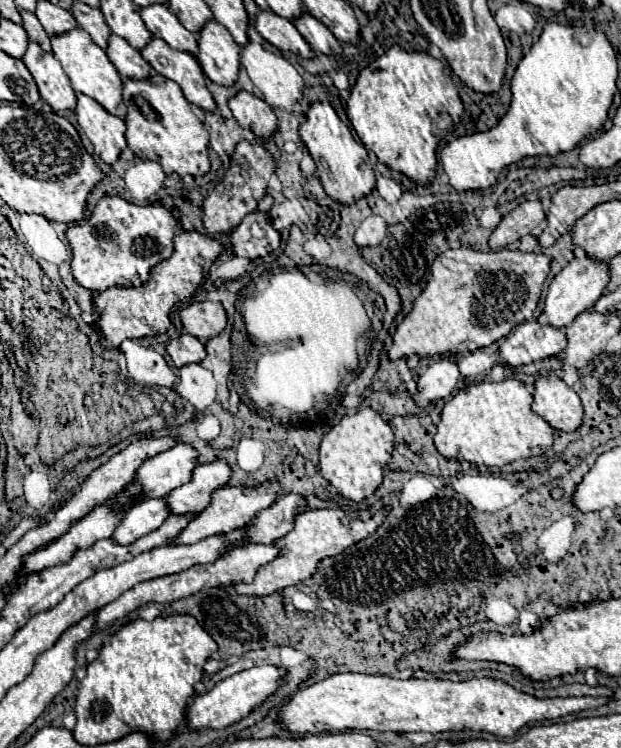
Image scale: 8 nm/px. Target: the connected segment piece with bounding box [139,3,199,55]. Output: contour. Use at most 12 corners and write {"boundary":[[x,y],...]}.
{"boundary":[[167,5],[141,7],[139,15],[155,37],[197,55],[197,37]]}

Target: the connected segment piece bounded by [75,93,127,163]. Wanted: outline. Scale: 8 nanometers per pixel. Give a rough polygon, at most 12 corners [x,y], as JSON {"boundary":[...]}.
{"boundary":[[75,93],[75,115],[95,147],[113,163],[125,143],[125,121],[95,99]]}

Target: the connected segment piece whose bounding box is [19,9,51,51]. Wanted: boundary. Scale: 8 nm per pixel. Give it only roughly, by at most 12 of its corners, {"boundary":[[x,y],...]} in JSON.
{"boundary":[[19,9],[29,39],[51,51],[49,35],[37,15]]}

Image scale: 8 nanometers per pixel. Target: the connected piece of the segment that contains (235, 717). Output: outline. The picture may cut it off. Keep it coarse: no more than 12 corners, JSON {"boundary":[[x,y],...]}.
{"boundary":[[253,667],[219,681],[187,713],[187,729],[225,729],[259,707],[283,669]]}

